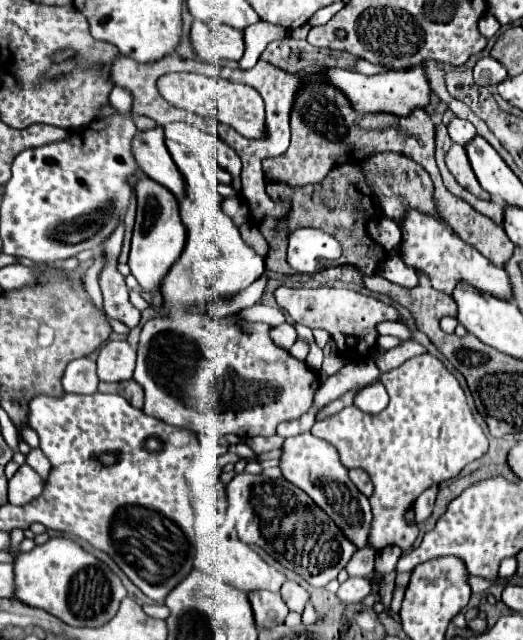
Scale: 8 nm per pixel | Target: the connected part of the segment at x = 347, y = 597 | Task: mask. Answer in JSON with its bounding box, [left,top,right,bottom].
[338,578,374,602]

